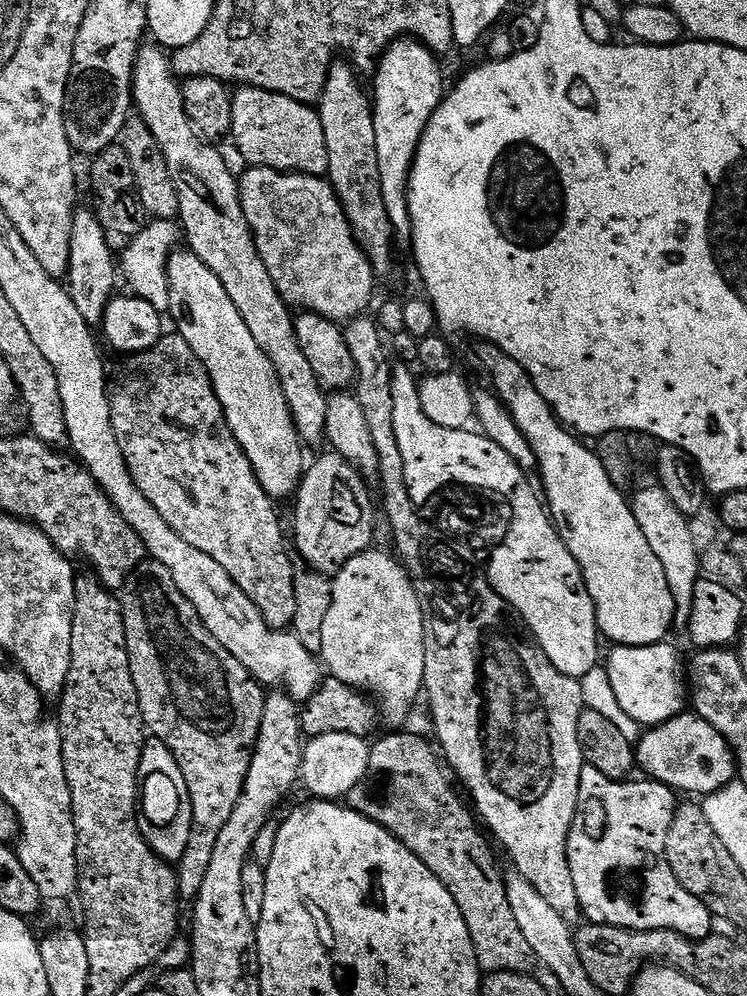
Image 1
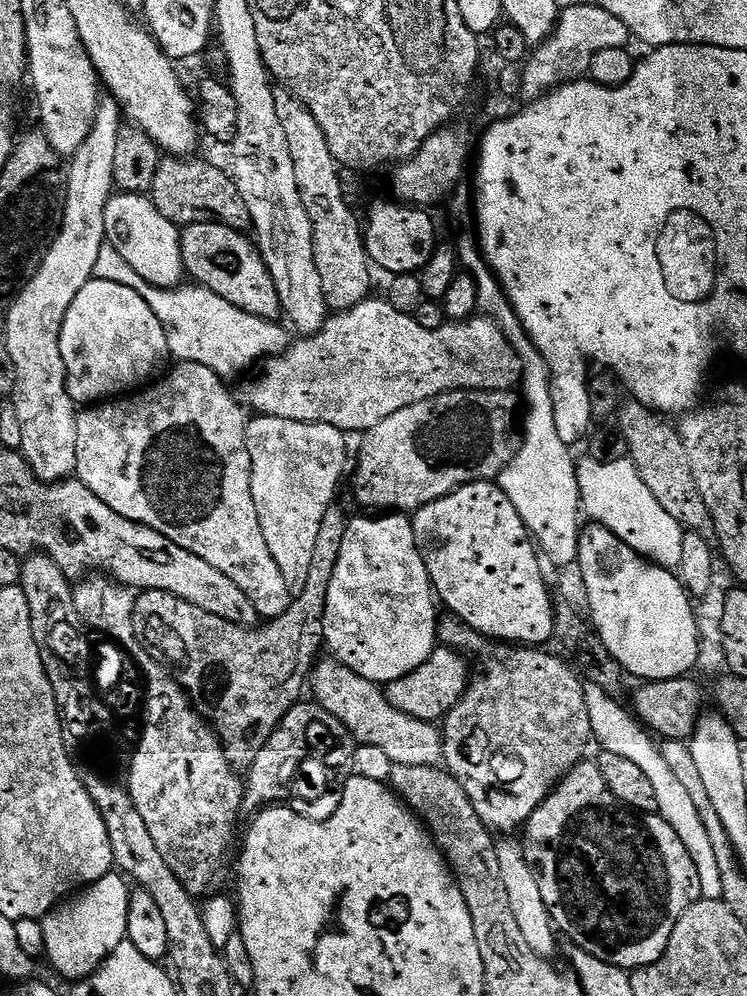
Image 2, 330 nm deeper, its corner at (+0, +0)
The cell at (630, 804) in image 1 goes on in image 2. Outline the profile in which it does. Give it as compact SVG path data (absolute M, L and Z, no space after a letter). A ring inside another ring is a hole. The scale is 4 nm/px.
M581 762L570 769L565 774L564 779L553 788L552 793L541 802L538 810L534 810L534 814L522 829L524 853L526 858L538 869L540 885L542 886L542 899L546 901L548 913L552 916L552 923L563 935L565 932L573 940L571 943L575 947L602 958L602 962L613 964L625 970L642 969L652 963L657 963L662 958L671 936L675 934L675 924L682 918L683 912L689 906L701 899L698 870L694 866L694 858L690 858L686 846L682 846L682 838L678 838L678 834L674 834L674 826L670 826L670 822L663 820L657 813L643 813L625 807L610 792L610 786L606 784L598 764L596 762L588 763Z

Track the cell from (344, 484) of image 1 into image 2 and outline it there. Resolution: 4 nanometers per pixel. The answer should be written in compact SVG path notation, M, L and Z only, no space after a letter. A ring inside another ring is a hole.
M454 390L453 392L443 392L429 400L423 400L417 404L406 406L402 410L398 410L398 414L390 414L390 418L386 418L382 422L378 422L378 426L369 428L363 433L362 440L364 445L360 448L360 457L355 457L354 468L356 464L356 477L352 480L352 492L356 495L356 500L361 504L364 510L395 510L400 514L415 514L420 508L425 508L430 502L442 499L451 492L455 492L457 488L473 484L479 480L495 481L502 474L504 467L512 461L518 447L518 412L516 416L516 400L518 404L518 396L515 391L495 392L494 390Z

